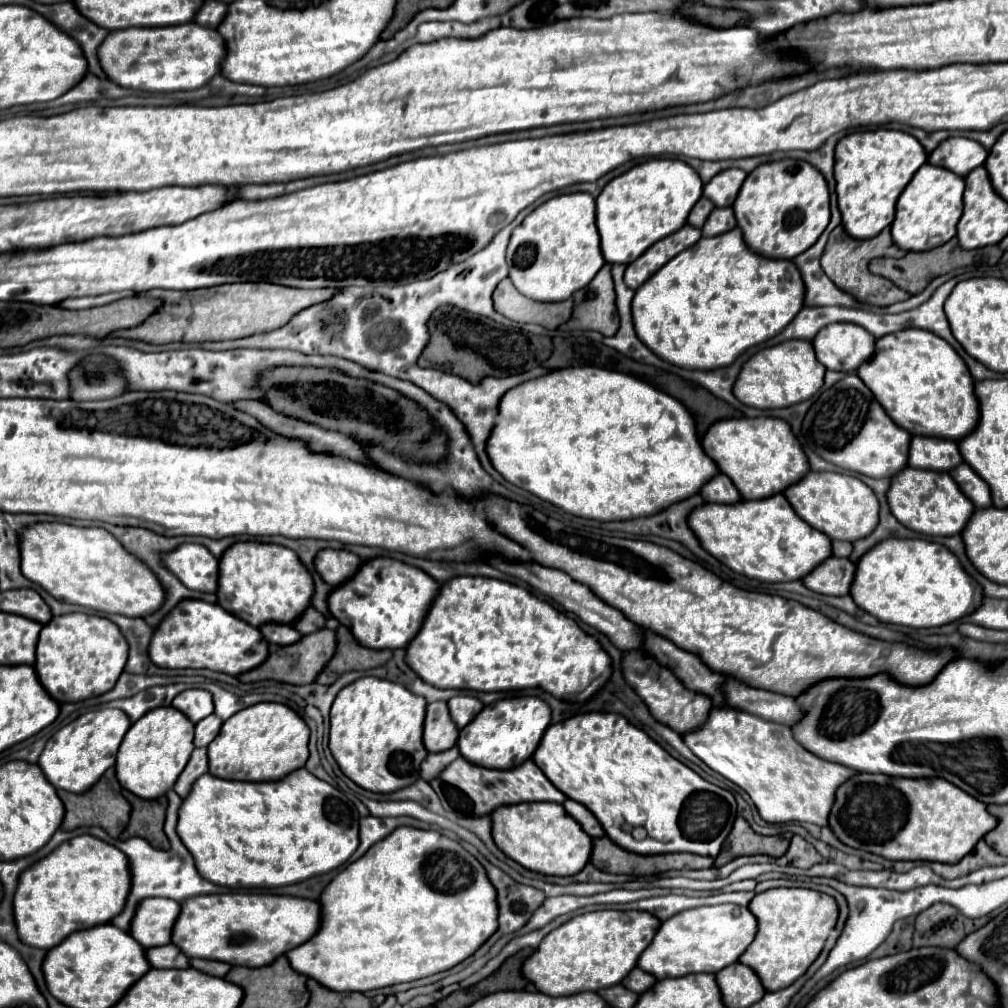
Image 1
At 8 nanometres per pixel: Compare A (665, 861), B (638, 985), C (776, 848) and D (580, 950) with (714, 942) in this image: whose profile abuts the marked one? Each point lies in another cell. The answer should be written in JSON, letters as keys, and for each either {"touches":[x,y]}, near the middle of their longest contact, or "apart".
{"A":"apart","B":{"touches":[647,972]},"C":"apart","D":{"touches":[648,944]}}

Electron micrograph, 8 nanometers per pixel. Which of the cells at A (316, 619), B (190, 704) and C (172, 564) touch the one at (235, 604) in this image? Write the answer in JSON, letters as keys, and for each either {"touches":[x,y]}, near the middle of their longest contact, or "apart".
{"A":{"touches":[299,615]},"B":"apart","C":{"touches":[217,575]}}

